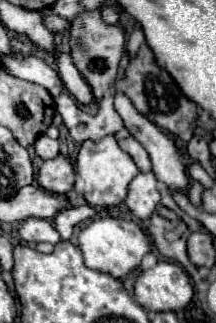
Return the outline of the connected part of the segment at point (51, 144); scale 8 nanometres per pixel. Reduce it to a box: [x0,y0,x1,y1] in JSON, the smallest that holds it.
[33,134,59,161]

